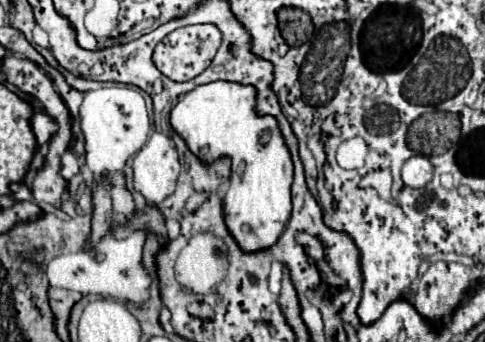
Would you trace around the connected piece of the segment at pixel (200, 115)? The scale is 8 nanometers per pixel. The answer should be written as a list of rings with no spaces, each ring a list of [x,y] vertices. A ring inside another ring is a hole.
[[[210,81],[210,83],[198,85],[180,97],[176,107],[172,109],[170,123],[172,123],[172,129],[186,141],[188,149],[196,157],[202,157],[208,163],[224,155],[232,159],[230,189],[224,197],[224,219],[226,219],[228,231],[236,237],[238,245],[248,253],[272,247],[282,235],[284,225],[292,211],[290,185],[292,185],[294,169],[292,169],[292,157],[290,157],[288,145],[280,133],[276,117],[260,115],[256,111],[256,87],[234,83],[234,81]]]

